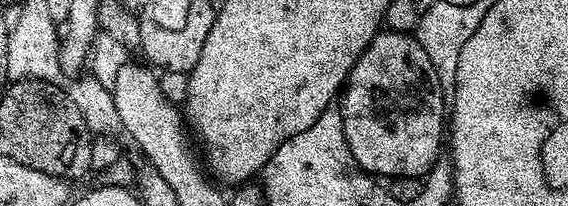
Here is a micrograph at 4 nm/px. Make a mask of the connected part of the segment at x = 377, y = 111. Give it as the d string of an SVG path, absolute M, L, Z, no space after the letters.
M385 28L373 37L371 44L367 44L363 56L359 56L355 68L351 68L349 79L345 82L339 95L339 109L343 120L343 132L349 145L349 155L359 163L361 169L366 170L371 175L380 176L385 180L421 178L428 175L434 164L442 157L443 139L447 134L447 100L443 96L443 88L439 84L439 76L435 76L435 68L431 68L431 60L427 60L427 52L423 52L423 48L418 44L416 37L412 33Z

